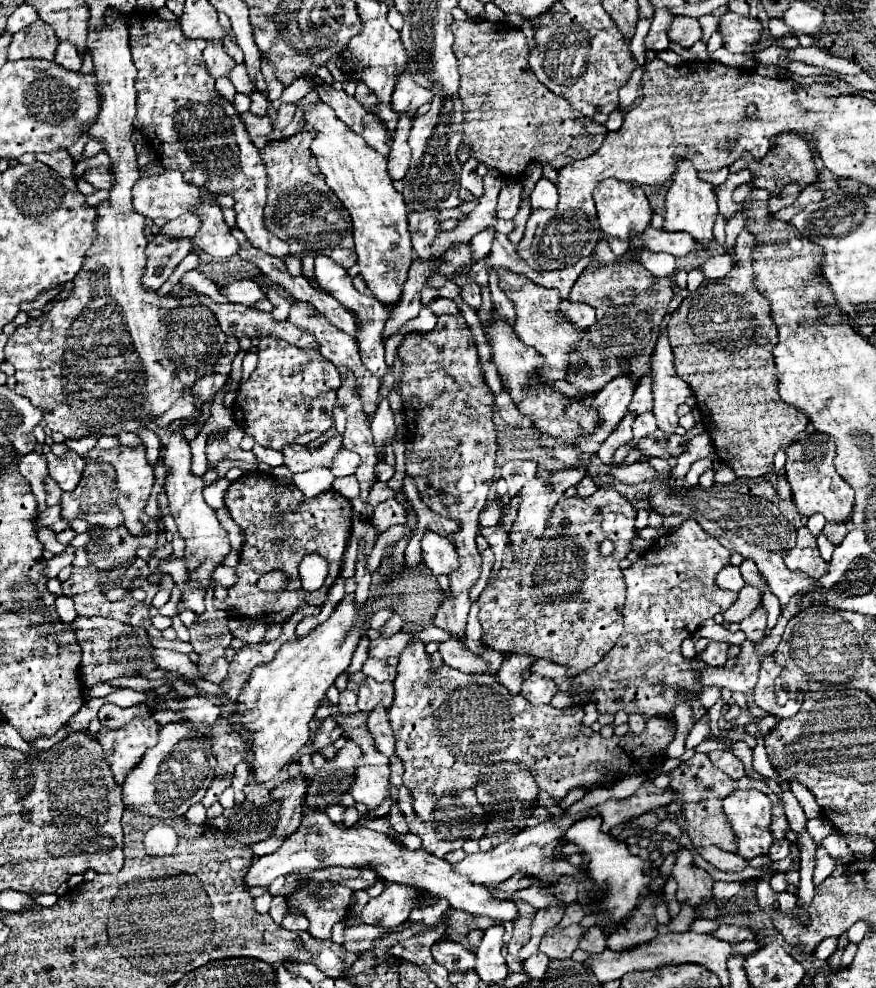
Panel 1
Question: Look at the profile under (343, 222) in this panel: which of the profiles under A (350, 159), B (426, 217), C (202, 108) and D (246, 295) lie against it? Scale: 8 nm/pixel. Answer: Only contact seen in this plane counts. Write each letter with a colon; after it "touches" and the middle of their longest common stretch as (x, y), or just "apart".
A: touches (339, 199)
B: apart
C: touches (265, 206)
D: apart

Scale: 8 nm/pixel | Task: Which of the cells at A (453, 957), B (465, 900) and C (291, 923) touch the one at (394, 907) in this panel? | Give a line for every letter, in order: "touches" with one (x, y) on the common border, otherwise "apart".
A: apart
B: touches (414, 887)
C: apart

